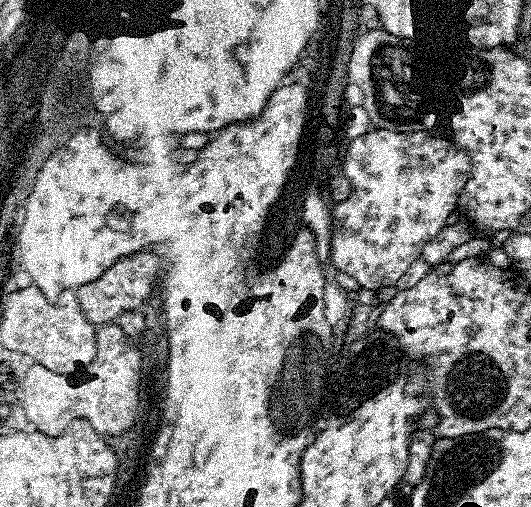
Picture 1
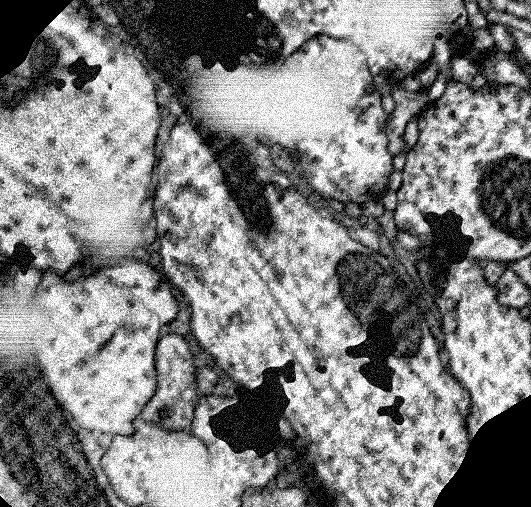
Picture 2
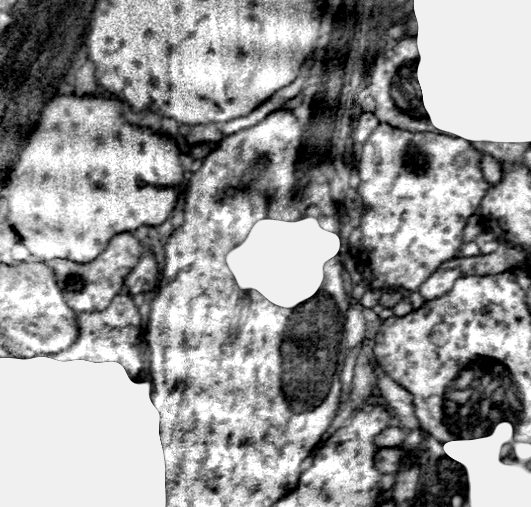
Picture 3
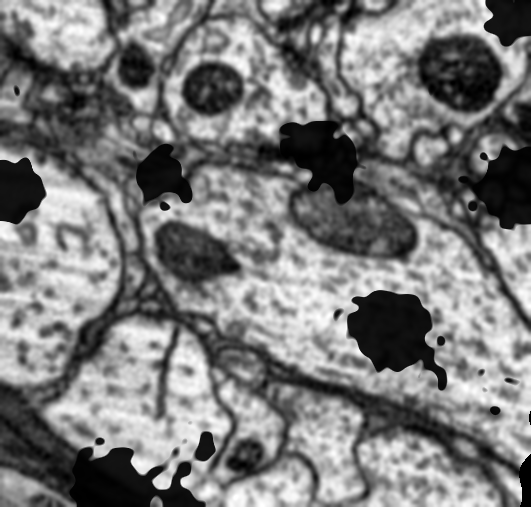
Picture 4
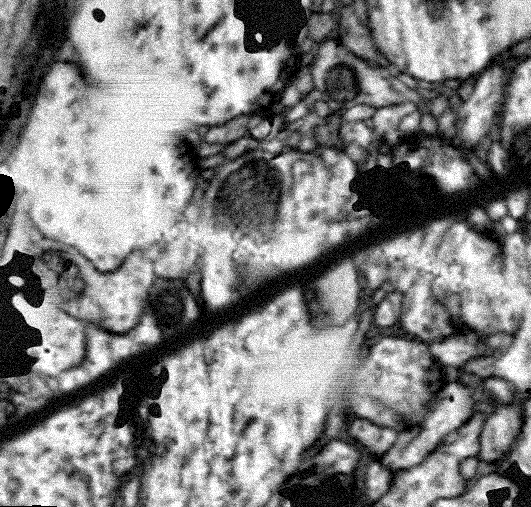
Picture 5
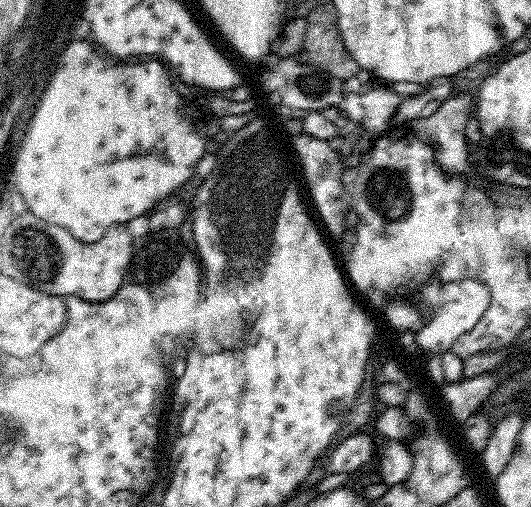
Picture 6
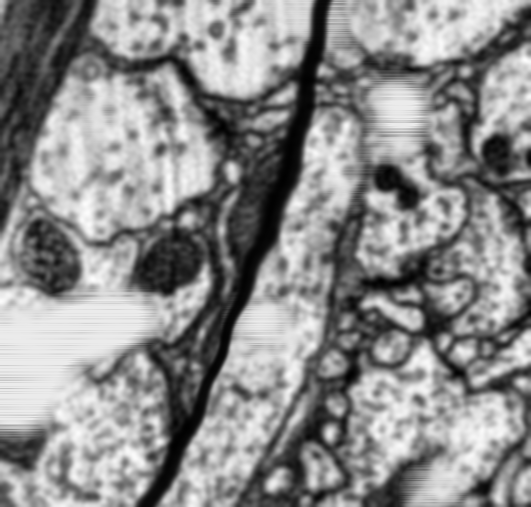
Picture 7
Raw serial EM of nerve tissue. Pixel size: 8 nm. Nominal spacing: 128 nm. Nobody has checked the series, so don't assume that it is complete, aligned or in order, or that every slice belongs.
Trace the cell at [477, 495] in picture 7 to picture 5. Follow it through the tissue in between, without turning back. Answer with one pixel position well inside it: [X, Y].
[468, 470]

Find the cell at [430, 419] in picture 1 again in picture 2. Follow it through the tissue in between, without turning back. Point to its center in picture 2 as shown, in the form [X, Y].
[494, 271]

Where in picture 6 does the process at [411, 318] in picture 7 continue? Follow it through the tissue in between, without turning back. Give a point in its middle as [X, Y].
[404, 316]

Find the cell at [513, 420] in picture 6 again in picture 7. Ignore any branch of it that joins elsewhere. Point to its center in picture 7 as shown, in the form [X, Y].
[499, 493]

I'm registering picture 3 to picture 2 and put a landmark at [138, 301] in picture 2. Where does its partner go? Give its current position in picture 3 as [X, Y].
[144, 192]

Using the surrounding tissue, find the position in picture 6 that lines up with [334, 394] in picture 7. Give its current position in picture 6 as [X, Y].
[384, 379]

